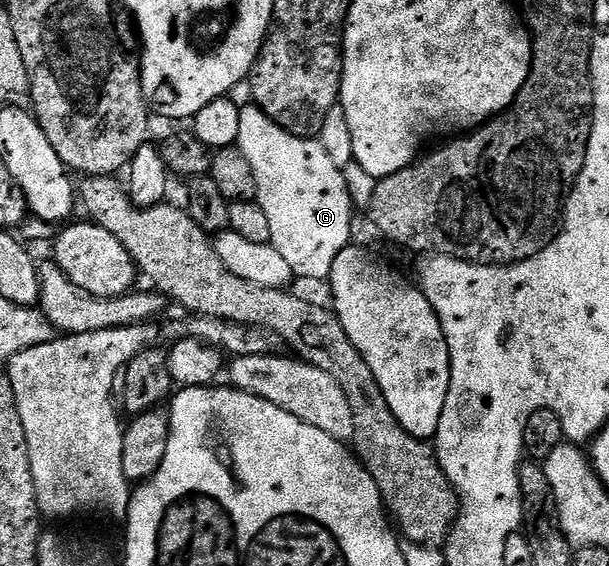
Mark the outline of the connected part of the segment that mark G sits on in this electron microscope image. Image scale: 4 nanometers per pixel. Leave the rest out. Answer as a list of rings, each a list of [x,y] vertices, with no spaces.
[[[253,103],[243,104],[240,115],[240,133],[238,134],[237,146],[244,153],[252,166],[252,171],[256,178],[257,197],[256,202],[261,205],[261,209],[268,216],[268,225],[271,226],[270,244],[280,253],[280,257],[288,262],[289,268],[292,269],[295,278],[299,280],[308,279],[310,281],[327,280],[331,273],[332,264],[336,261],[336,257],[340,252],[351,242],[350,235],[352,233],[352,209],[354,210],[354,202],[351,195],[348,193],[347,181],[345,172],[333,164],[329,159],[328,153],[325,152],[324,147],[317,138],[311,137],[309,139],[302,139],[298,135],[290,134],[282,126],[276,125],[262,110],[260,110]]]

